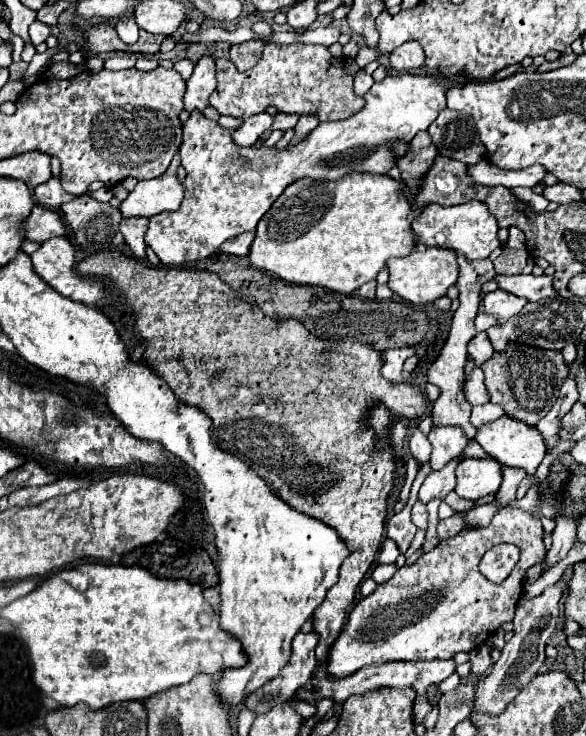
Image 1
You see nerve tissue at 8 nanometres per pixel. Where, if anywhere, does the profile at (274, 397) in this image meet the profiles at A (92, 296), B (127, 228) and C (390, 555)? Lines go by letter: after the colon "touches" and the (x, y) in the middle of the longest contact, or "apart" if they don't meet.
A: touches (85, 276)
B: touches (136, 257)
C: touches (379, 550)

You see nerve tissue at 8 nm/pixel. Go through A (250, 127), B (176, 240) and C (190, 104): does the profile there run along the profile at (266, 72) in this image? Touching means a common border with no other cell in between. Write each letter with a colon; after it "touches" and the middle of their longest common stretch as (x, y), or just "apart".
A: touches (255, 114)
B: touches (347, 116)
C: touches (216, 83)

